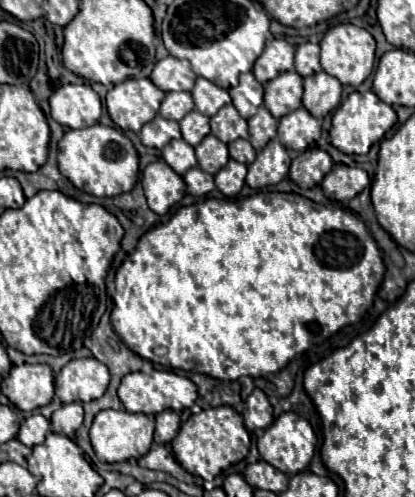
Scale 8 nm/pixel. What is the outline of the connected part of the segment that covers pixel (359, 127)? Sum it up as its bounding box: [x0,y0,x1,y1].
[330,91,396,155]

